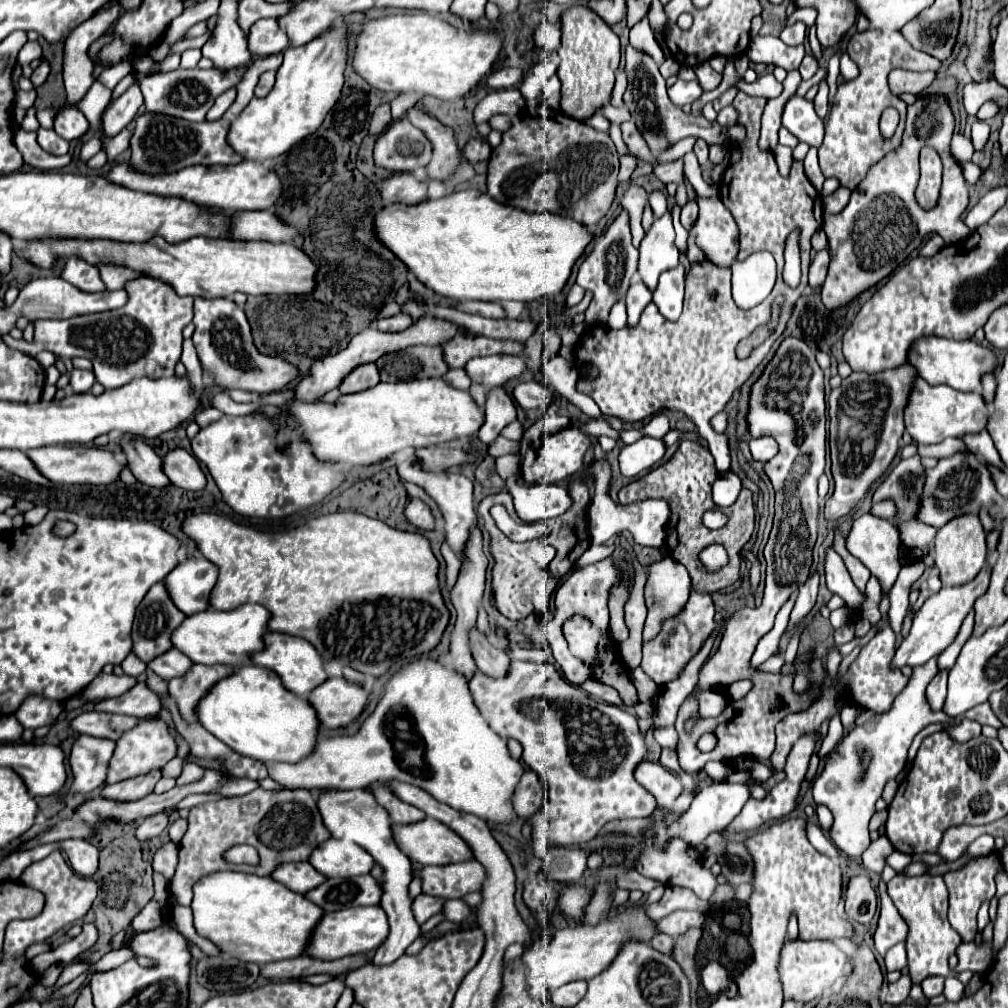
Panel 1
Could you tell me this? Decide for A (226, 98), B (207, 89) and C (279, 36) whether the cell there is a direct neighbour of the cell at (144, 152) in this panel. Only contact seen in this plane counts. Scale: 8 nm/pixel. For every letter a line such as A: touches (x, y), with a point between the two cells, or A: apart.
A: touches (227, 109)
B: touches (173, 116)
C: touches (267, 55)

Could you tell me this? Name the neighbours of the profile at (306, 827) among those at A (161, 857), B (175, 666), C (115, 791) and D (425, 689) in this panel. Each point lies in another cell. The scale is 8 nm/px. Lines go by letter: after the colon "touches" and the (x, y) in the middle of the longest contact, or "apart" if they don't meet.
A: touches (177, 861)
B: apart
C: apart
D: touches (299, 788)

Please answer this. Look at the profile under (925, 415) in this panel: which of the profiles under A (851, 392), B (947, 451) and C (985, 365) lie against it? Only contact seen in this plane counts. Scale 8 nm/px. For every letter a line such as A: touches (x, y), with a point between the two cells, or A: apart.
A: touches (907, 405)
B: touches (939, 441)
C: touches (955, 389)

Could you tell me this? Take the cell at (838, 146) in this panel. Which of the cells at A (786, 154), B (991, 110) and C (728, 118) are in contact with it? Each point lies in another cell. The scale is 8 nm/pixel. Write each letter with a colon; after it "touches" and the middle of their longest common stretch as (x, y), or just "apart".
A: apart
B: apart
C: apart

